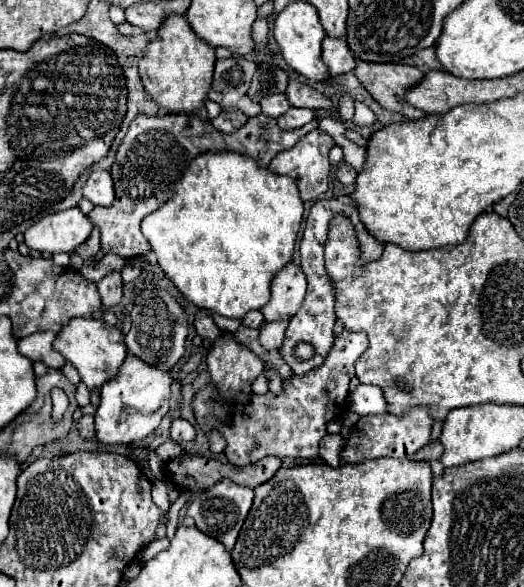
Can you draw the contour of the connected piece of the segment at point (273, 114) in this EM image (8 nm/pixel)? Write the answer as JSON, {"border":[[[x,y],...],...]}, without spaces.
{"border":[[[272,94],[272,96],[264,96],[260,100],[260,108],[262,108],[262,114],[266,114],[270,118],[278,118],[290,108],[290,102],[286,100],[284,94]]]}

